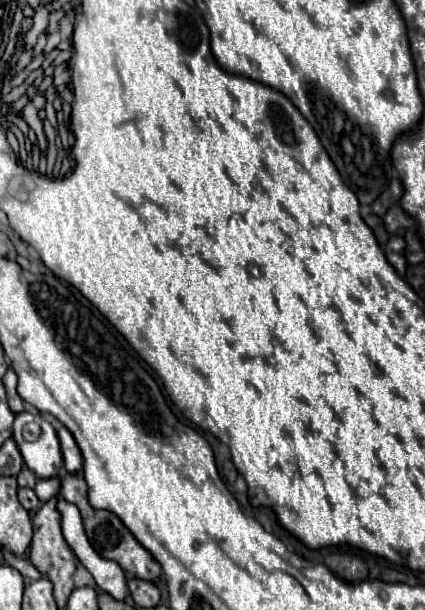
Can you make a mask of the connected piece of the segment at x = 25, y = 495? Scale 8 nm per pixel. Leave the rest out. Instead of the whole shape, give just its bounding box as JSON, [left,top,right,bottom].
[19,487,41,511]

